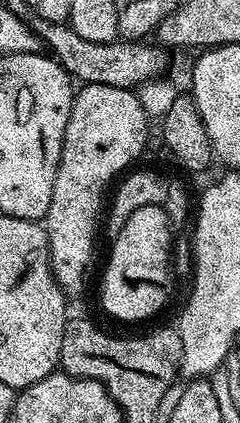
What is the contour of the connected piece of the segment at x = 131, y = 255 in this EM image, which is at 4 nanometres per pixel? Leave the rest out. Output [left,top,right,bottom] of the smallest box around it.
[101,205,174,323]

